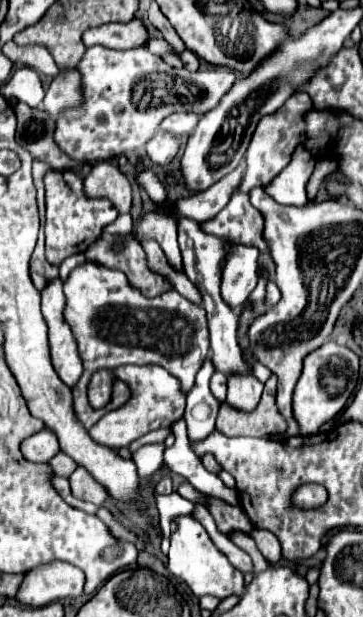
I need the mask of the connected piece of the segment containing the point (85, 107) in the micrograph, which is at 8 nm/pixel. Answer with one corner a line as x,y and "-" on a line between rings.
103,46
87,48
81,62
75,66
81,74
81,104
65,108
57,114
57,126
53,140
59,150
63,150
71,160
77,162
99,162
111,160
125,152
133,152
145,146
153,134
157,134
159,124
165,116
173,112
197,112
203,114
217,106
221,96
237,80
233,70
197,70
189,72
187,68
171,68
159,56
151,54
147,48
133,50
109,50

